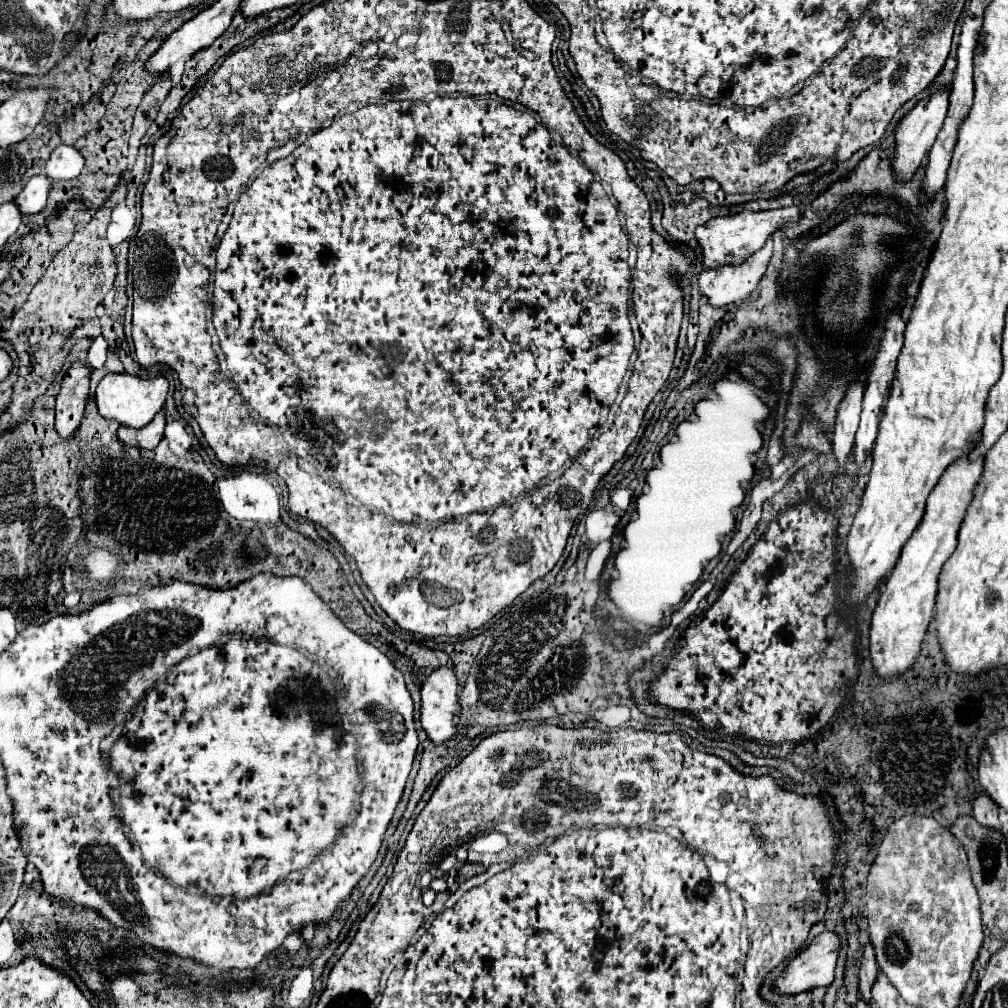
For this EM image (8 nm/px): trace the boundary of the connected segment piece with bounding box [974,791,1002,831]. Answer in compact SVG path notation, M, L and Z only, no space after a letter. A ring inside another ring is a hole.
M984 791L974 801L974 817L980 821L980 825L988 825L992 829L1000 829L1002 831L1002 825L998 821L998 807L994 805L992 799L988 799L988 795Z

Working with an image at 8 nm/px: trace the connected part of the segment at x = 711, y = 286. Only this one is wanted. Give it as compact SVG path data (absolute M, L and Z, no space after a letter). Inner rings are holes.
M768 241L764 249L752 253L752 257L744 261L744 265L702 271L698 275L700 293L708 299L712 307L724 307L746 299L766 273L770 257L772 257L772 241Z

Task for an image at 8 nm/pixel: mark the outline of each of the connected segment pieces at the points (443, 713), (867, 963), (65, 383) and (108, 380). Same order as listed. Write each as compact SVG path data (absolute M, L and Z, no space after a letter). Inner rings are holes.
M436 667L422 683L420 721L436 745L446 743L456 733L460 715L456 689L458 679L450 667Z
M868 943L864 947L862 959L860 959L860 995L868 1003L872 1001L870 989L872 989L872 981L876 981L876 973L878 973L878 965L876 965L876 957L874 957L874 947Z
M72 363L62 379L60 393L56 397L56 431L62 437L70 437L84 417L90 391L90 367L84 363Z
M108 373L96 387L96 403L98 411L104 419L116 419L120 425L128 427L144 427L148 425L154 415L164 407L168 395L168 379L154 377L154 379L140 379L130 373Z

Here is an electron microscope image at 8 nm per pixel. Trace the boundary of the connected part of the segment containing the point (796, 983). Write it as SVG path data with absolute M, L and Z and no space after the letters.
M824 931L812 943L792 957L786 969L772 981L778 995L796 995L816 987L828 987L834 981L840 941L834 933Z

